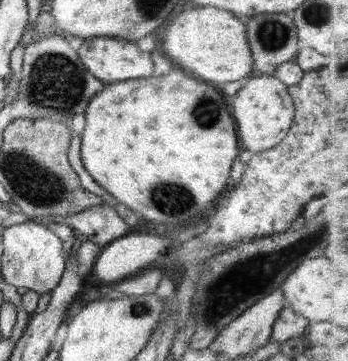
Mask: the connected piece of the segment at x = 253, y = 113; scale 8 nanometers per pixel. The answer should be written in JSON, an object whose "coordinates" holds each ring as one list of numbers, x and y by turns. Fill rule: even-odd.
{"coordinates":[[274,75,247,78,242,88,234,95,232,109,239,145,254,153,271,149,281,139,285,139,293,125,295,115,295,107,293,107,293,100,288,92,288,85]]}

